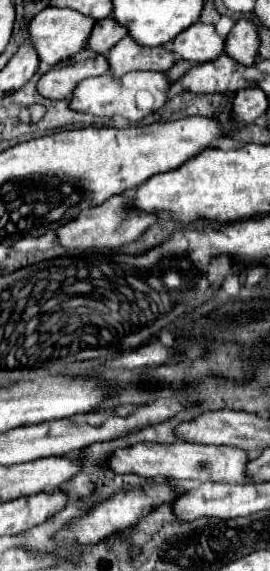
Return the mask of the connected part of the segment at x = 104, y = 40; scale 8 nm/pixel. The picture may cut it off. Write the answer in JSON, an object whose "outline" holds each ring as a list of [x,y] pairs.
{"outline":[[[103,18],[99,22],[95,22],[97,26],[93,26],[85,48],[97,52],[97,54],[107,54],[121,38],[127,36],[127,32],[123,32],[123,28],[119,28],[119,24],[115,24],[113,18]]]}

